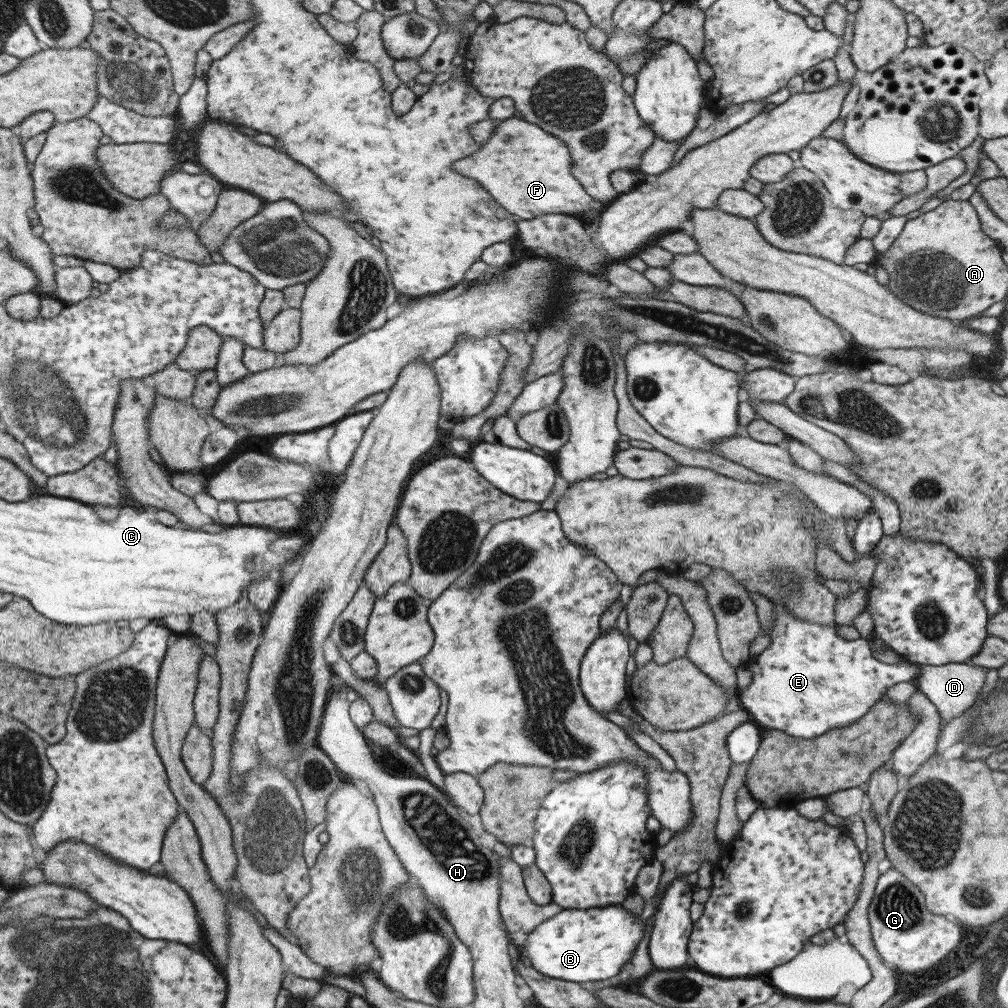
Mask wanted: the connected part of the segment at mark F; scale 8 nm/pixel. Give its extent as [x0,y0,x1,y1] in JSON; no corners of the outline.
[451,116,599,220]

